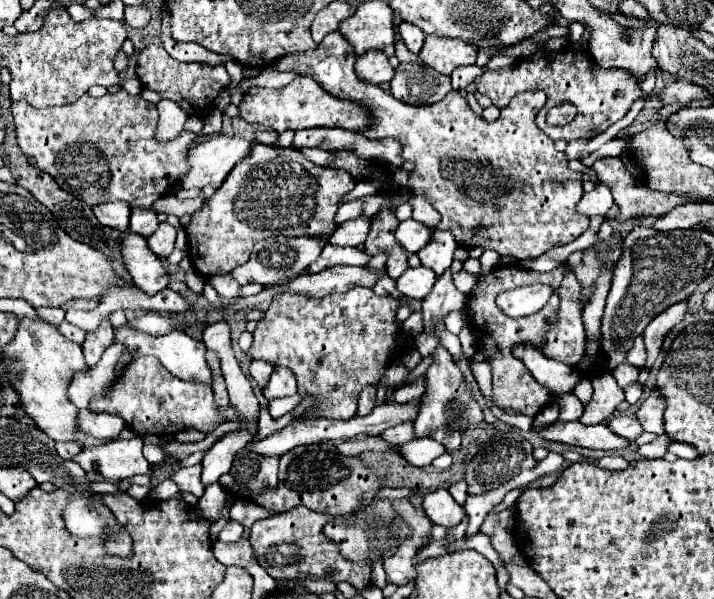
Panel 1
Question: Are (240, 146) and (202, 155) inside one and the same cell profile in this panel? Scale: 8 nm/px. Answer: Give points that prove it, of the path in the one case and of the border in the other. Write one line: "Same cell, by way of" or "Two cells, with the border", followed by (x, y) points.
Same cell, by way of (221, 153)

